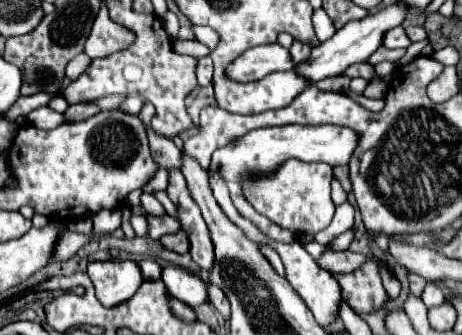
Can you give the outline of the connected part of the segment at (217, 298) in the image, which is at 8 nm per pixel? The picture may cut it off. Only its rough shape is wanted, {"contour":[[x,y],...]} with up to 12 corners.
{"contour":[[208,286],[208,298],[224,318],[230,304],[218,286]]}

